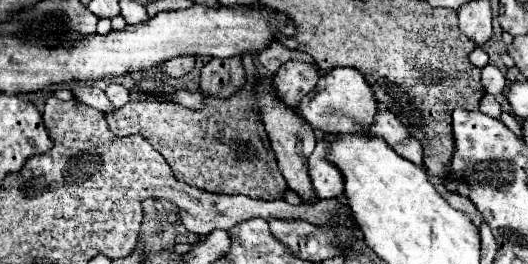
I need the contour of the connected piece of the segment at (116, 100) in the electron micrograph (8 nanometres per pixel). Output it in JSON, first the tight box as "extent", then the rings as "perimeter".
{"extent":[104,83,130,109],"perimeter":[[[110,83],[110,85],[104,89],[104,93],[108,95],[108,99],[110,99],[110,103],[112,103],[114,109],[120,109],[120,107],[124,107],[124,105],[130,101],[128,89],[124,89],[122,85],[116,85],[116,83]]]}

